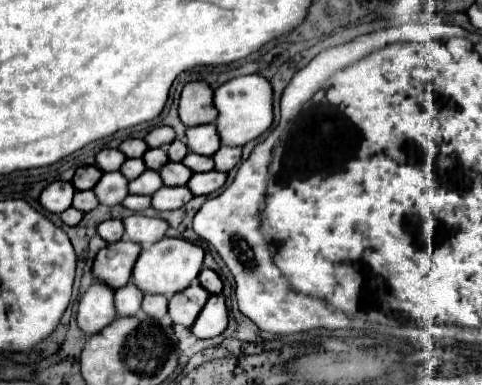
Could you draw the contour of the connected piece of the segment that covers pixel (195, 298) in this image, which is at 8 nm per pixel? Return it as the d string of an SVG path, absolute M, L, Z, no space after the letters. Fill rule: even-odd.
M193 283L191 287L175 293L169 299L169 315L171 315L173 323L191 327L207 299L209 299L209 293L199 283Z

